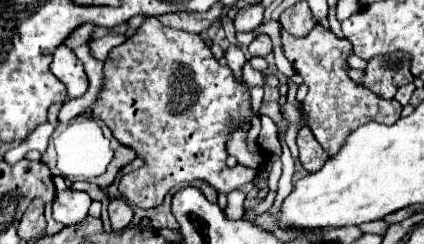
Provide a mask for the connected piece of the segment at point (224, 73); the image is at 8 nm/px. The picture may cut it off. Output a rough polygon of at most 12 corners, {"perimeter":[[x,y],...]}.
{"perimeter":[[148,16],[104,62],[92,116],[144,166],[126,202],[182,180],[228,194],[248,86],[198,34]]}

